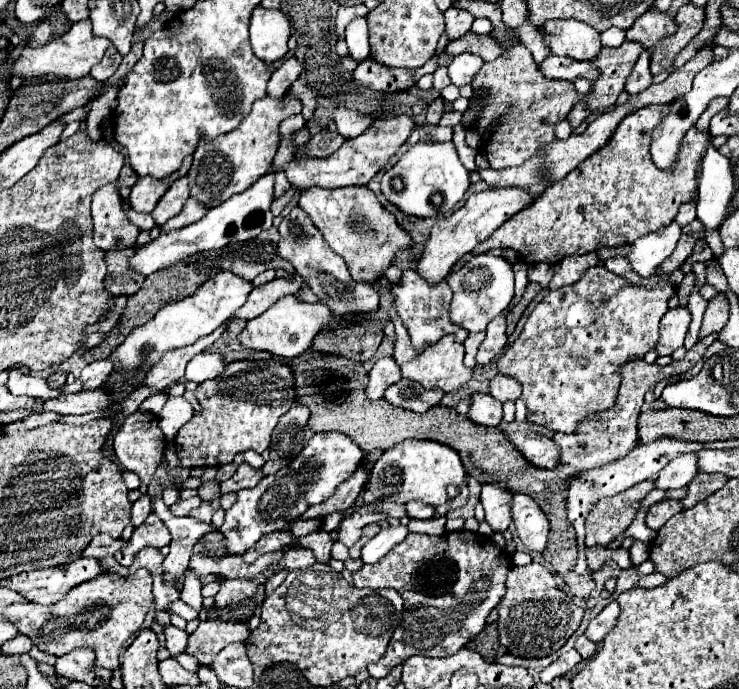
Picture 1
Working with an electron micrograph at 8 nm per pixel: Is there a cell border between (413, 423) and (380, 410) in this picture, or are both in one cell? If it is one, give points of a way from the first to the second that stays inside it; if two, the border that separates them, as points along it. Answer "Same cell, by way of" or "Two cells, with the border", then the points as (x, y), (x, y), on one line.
Same cell, by way of (391, 427)

